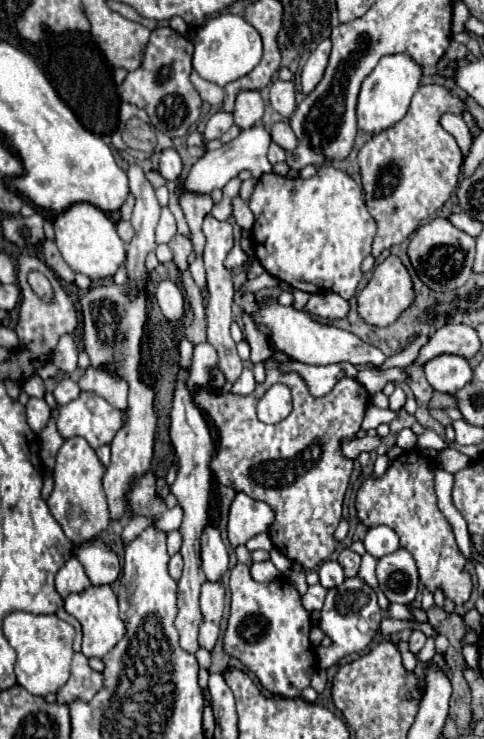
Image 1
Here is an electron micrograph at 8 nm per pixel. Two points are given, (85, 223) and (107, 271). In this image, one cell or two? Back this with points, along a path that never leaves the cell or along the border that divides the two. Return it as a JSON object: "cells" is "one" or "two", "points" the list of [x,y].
{"cells":"one","points":[[99,247]]}

